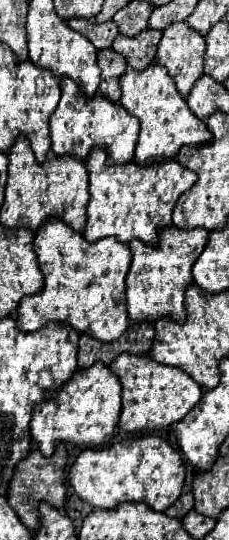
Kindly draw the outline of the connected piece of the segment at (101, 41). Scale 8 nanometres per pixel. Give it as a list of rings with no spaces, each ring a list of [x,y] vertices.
[[[71,17],[67,21],[75,31],[87,35],[87,39],[97,47],[97,49],[109,49],[113,39],[119,33],[119,27],[115,21],[105,21],[105,23],[95,23],[93,19],[83,19],[83,17]]]

